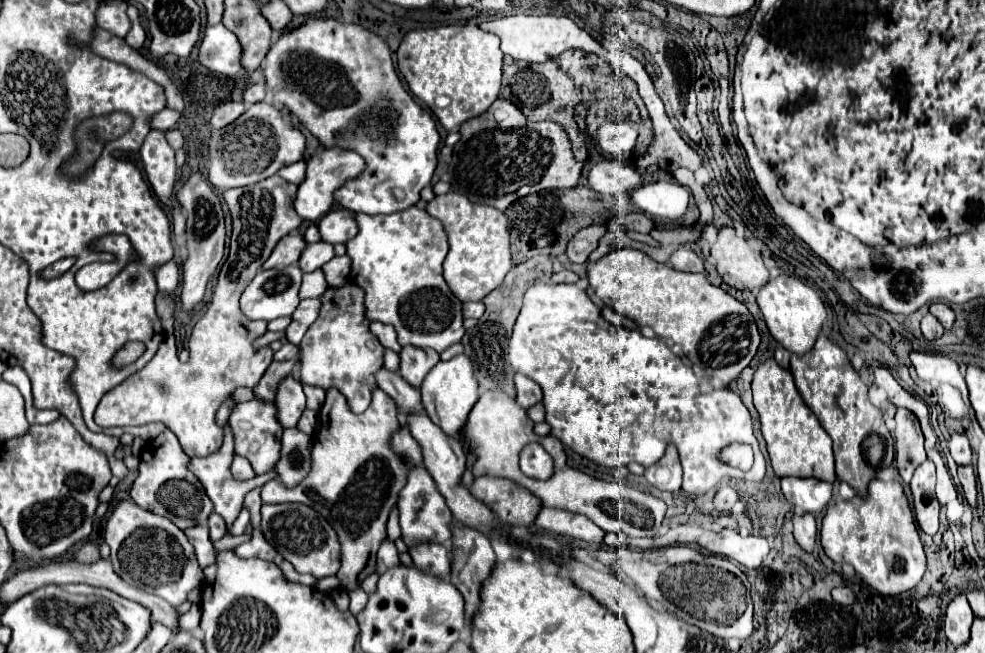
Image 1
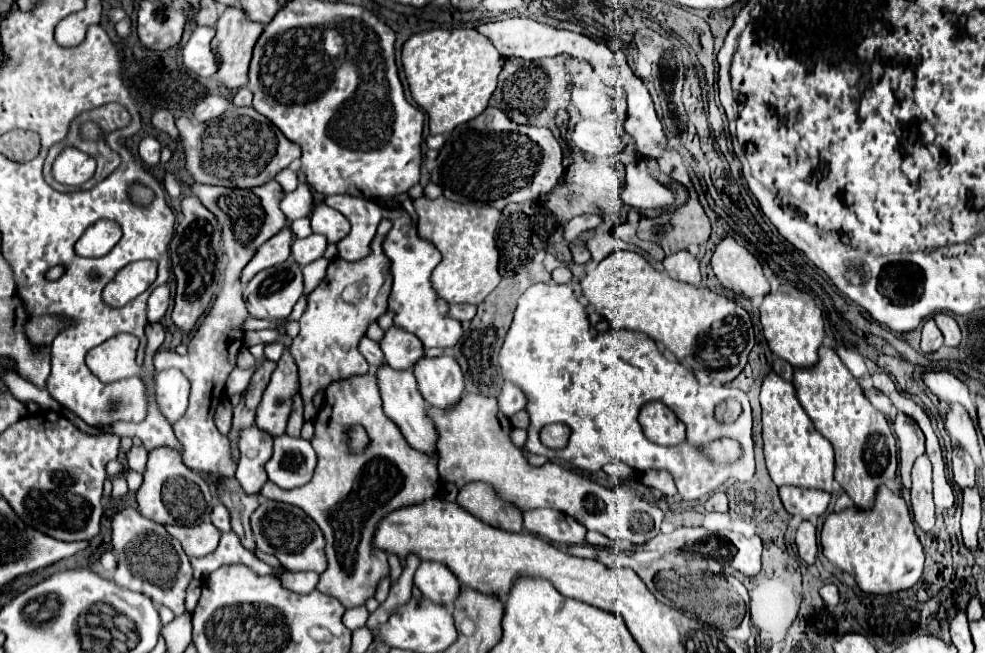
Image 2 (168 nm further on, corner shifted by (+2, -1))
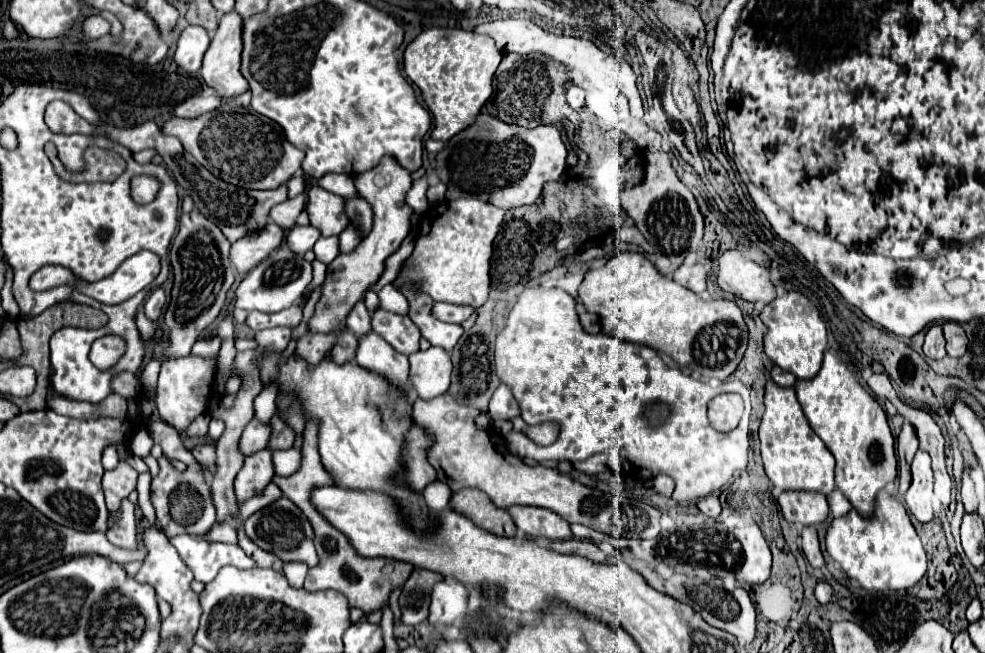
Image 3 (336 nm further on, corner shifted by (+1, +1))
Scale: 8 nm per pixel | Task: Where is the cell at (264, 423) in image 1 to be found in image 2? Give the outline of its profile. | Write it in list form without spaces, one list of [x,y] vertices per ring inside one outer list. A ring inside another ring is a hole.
[[[253,424],[239,432],[237,448],[241,458],[235,478],[245,488],[245,492],[259,494],[261,486],[267,482],[265,464],[273,452],[273,436],[269,436],[267,432]]]

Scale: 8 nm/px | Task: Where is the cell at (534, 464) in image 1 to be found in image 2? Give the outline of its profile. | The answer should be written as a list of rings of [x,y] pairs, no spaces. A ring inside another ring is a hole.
[[[551,282],[529,286],[519,298],[513,324],[499,352],[503,378],[517,384],[529,400],[527,412],[531,416],[531,426],[523,448],[529,454],[545,456],[549,460],[567,460],[587,472],[597,472],[615,460],[633,466],[637,472],[665,468],[673,474],[683,500],[699,500],[715,492],[741,468],[745,470],[745,480],[755,474],[751,406],[747,394],[733,388],[731,382],[719,386],[717,380],[715,383],[707,376],[702,366],[701,370],[693,370],[686,362],[679,362],[663,342],[657,340],[656,345],[653,338],[633,330],[609,330],[597,334],[589,324],[585,306],[579,304],[567,284]],[[729,399],[739,402],[743,412],[735,422],[725,424],[715,418],[715,408]],[[649,402],[663,402],[677,414],[687,426],[685,444],[663,448],[645,438],[637,416]],[[539,422],[567,424],[571,428],[567,446],[559,450],[547,448],[539,440]],[[717,438],[739,440],[745,448],[745,460],[735,466],[713,466],[705,460],[699,446]]]

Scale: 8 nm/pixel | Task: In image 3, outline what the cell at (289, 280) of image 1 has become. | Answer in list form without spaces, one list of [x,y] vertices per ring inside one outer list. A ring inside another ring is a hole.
[[[280,246],[276,252],[272,252],[264,262],[254,266],[244,280],[234,290],[234,306],[244,310],[260,310],[260,312],[280,312],[290,308],[300,300],[308,284],[312,282],[312,264],[300,256],[294,254],[288,246]]]

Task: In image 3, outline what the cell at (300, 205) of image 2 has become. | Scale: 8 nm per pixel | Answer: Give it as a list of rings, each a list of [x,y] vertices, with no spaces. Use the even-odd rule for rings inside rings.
[[[304,194],[296,196],[296,198],[290,198],[290,200],[284,200],[280,204],[276,204],[272,210],[270,210],[270,220],[274,224],[278,224],[282,230],[290,230],[294,224],[296,224],[296,218],[298,214],[304,210],[304,204],[306,204],[306,198]]]

